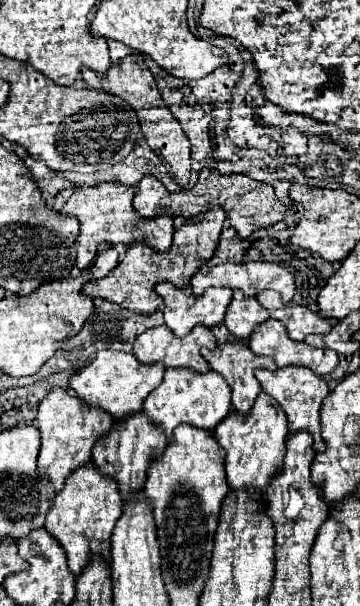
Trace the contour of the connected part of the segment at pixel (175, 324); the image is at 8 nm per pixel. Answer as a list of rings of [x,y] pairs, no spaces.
[[[161,282],[155,286],[155,290],[165,302],[165,324],[177,336],[189,334],[189,330],[197,324],[209,328],[221,324],[233,294],[233,290],[229,288],[209,288],[209,292],[195,296],[185,294],[171,282]]]

